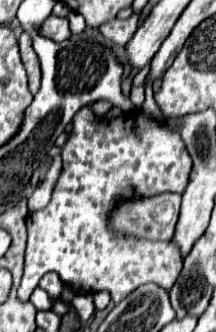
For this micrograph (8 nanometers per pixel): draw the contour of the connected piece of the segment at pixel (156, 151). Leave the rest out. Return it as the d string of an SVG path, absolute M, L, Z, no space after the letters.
M91 106L79 110L73 118L73 130L61 148L63 170L59 180L55 182L51 202L37 212L27 216L27 250L25 250L25 270L19 284L19 300L27 302L31 292L37 288L39 280L47 272L59 274L61 282L71 286L75 294L91 294L91 292L109 292L111 300L119 304L135 286L143 282L155 282L165 290L171 288L171 282L179 276L181 252L175 242L155 242L145 238L135 238L123 232L113 232L109 228L111 212L125 200L133 198L151 198L161 192L183 192L187 186L187 174L191 172L191 158L187 148L183 146L181 134L171 130L163 121L155 120L145 112L132 111L122 113L117 118L99 120Z

